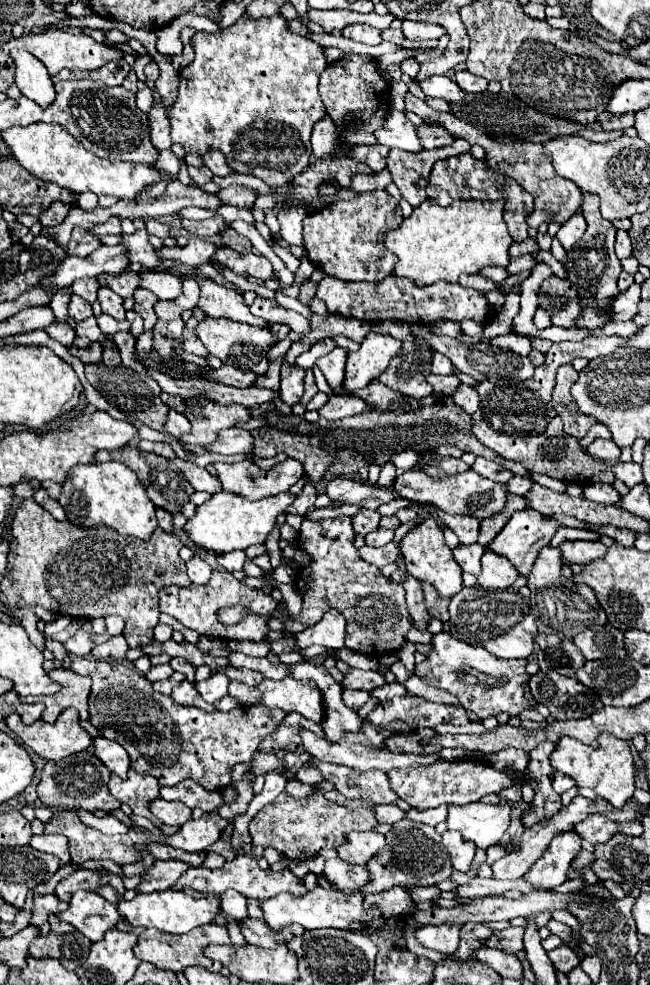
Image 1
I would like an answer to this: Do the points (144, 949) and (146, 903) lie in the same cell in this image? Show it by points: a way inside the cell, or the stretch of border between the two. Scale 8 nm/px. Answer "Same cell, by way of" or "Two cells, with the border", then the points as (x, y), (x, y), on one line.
Two cells, with the border (145, 929), (158, 929), (162, 930), (162, 932), (180, 935), (187, 934), (198, 926), (212, 923)

